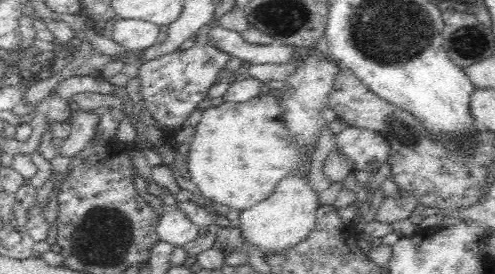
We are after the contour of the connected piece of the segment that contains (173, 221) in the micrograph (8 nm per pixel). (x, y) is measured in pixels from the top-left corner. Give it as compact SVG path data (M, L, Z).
M165 207L157 225L157 235L165 243L183 247L199 237L199 229L178 207Z

